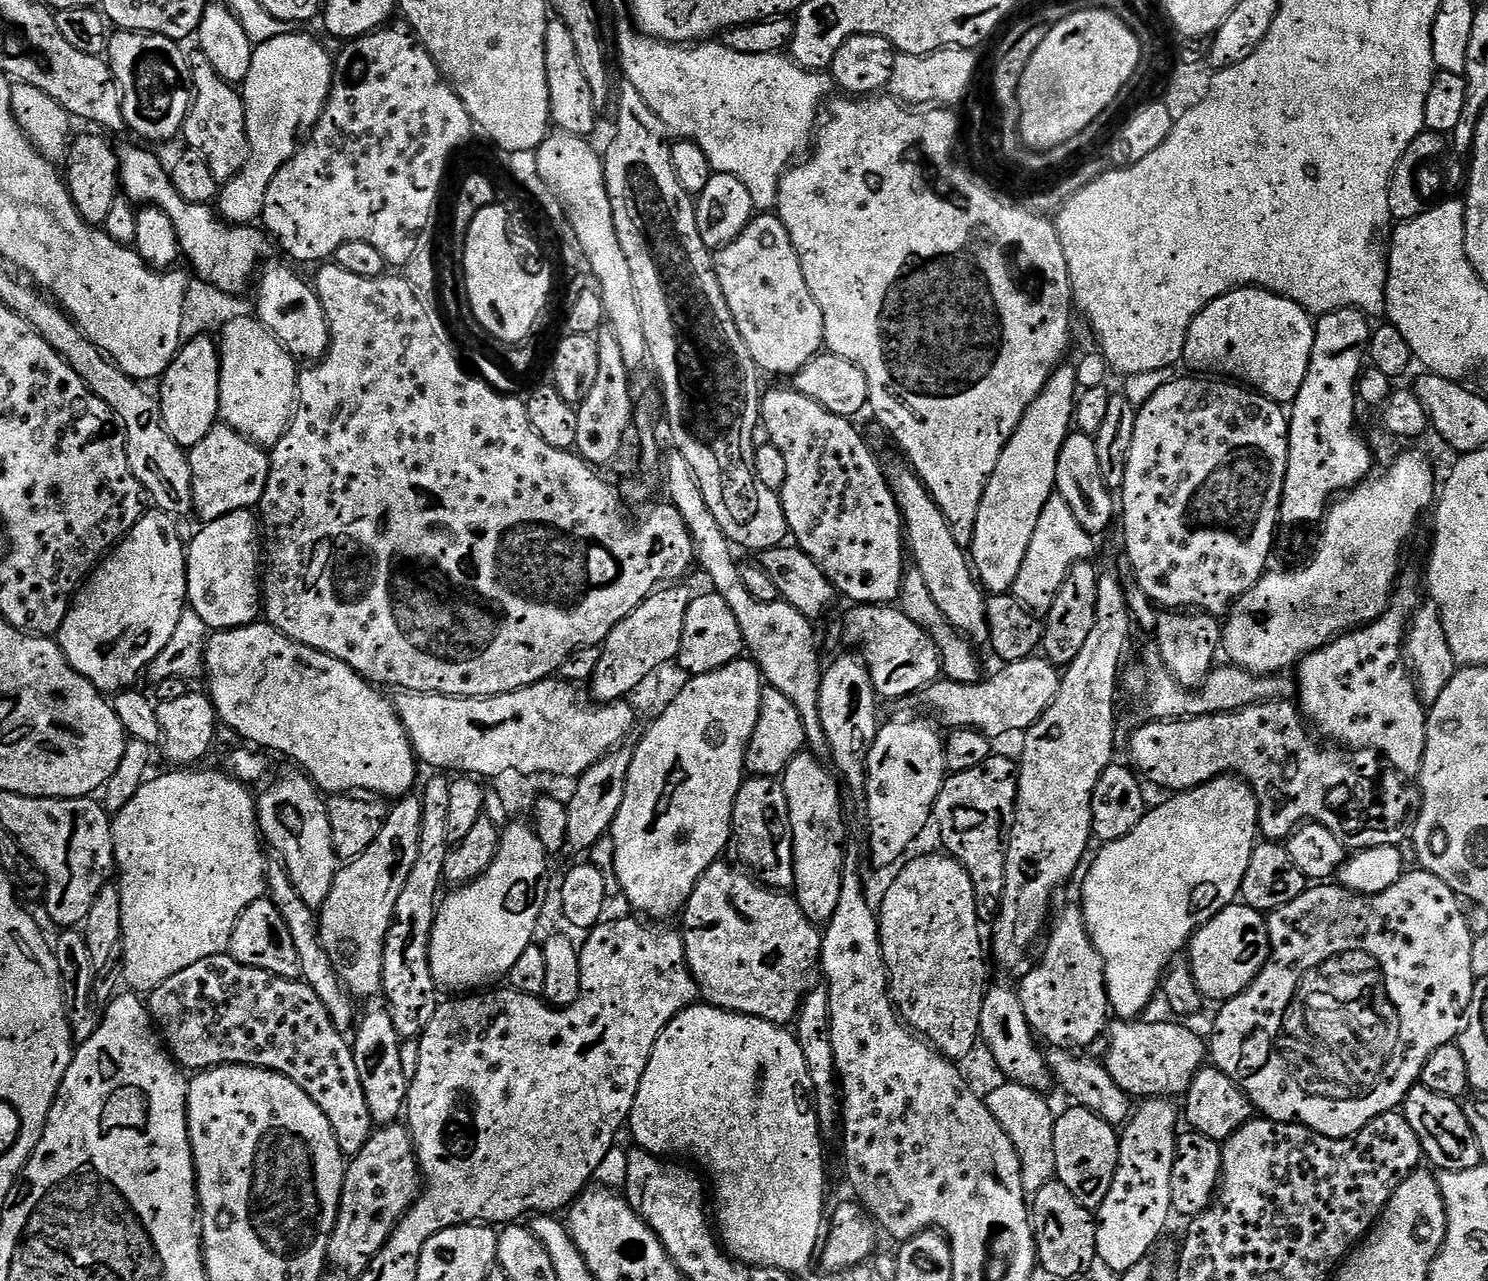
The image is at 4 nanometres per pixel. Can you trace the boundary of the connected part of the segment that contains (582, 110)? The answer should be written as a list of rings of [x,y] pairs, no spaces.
[[[555,18],[549,19],[546,26],[546,80],[550,86],[551,123],[559,131],[591,137],[598,115],[594,94],[590,92],[590,82],[586,80],[586,74],[582,72],[582,65],[578,62],[574,37],[570,30],[566,30],[566,22]]]

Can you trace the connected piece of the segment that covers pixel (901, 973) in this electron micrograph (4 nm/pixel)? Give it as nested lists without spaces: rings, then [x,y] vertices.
[[[932,852],[929,856],[913,855],[889,882],[880,904],[878,900],[880,945],[888,971],[892,1002],[901,1020],[937,1052],[953,1062],[961,1062],[980,1040],[982,1002],[990,987],[990,979],[988,968],[984,965],[986,944],[980,941],[982,925],[976,913],[974,882],[955,856],[940,852]]]

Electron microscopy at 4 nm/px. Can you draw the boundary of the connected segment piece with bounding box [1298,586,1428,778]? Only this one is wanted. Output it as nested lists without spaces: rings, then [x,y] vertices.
[[[1397,587],[1392,594],[1392,603],[1378,619],[1337,636],[1329,644],[1323,644],[1317,652],[1309,652],[1298,665],[1298,704],[1311,727],[1325,741],[1335,742],[1345,749],[1372,747],[1374,751],[1381,752],[1396,767],[1393,769],[1405,778],[1419,777],[1426,754],[1428,714],[1404,649],[1410,621],[1421,600],[1421,594],[1414,589]]]

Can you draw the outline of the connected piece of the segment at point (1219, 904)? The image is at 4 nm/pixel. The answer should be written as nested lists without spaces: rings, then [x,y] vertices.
[[[1235,774],[1218,776],[1216,779],[1206,782],[1197,788],[1189,788],[1186,792],[1178,792],[1167,797],[1165,804],[1149,807],[1144,813],[1142,822],[1126,834],[1126,838],[1109,840],[1103,845],[1104,848],[1096,856],[1092,865],[1087,865],[1088,873],[1084,876],[1084,904],[1082,911],[1084,921],[1088,927],[1088,936],[1092,945],[1098,950],[1098,954],[1104,963],[1104,980],[1108,983],[1108,1002],[1111,1011],[1120,1018],[1136,1018],[1141,1015],[1140,1011],[1151,1002],[1162,988],[1162,977],[1167,973],[1170,965],[1177,959],[1176,956],[1185,951],[1192,942],[1192,935],[1205,924],[1210,918],[1217,916],[1226,906],[1237,903],[1242,886],[1242,878],[1246,874],[1246,866],[1250,866],[1250,854],[1256,849],[1258,833],[1260,830],[1260,807],[1256,791],[1251,785],[1240,779]]]

